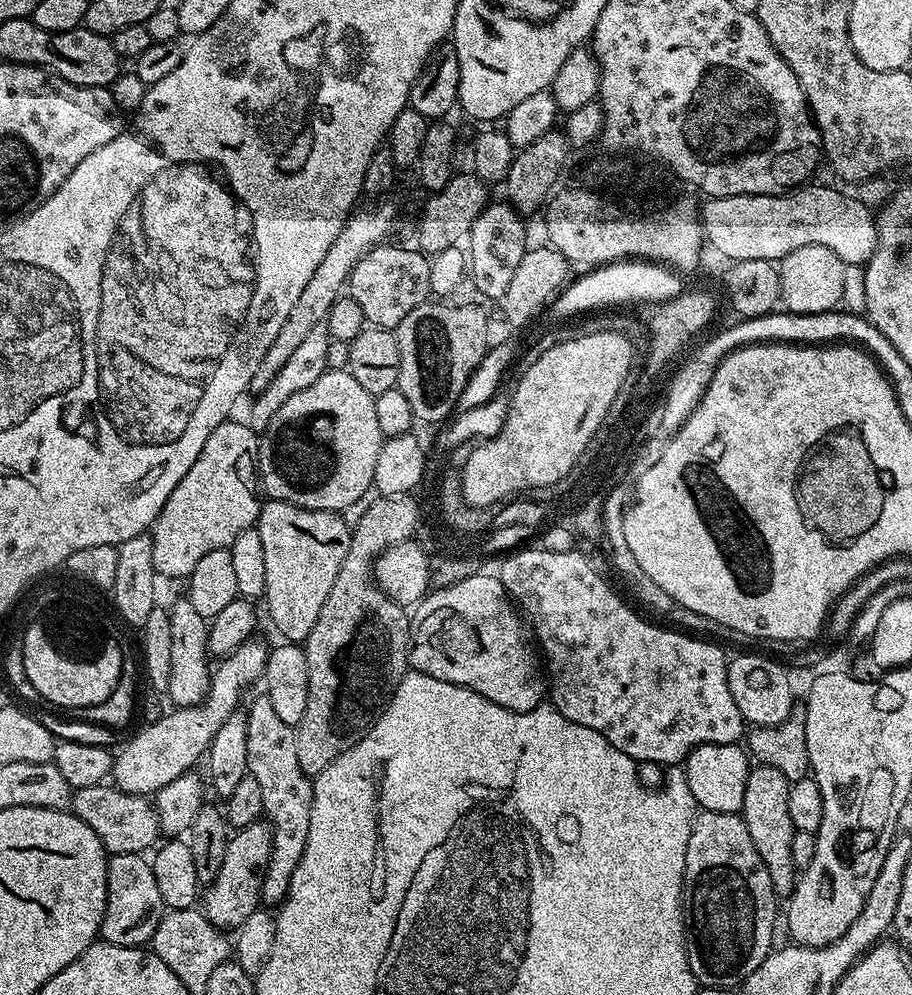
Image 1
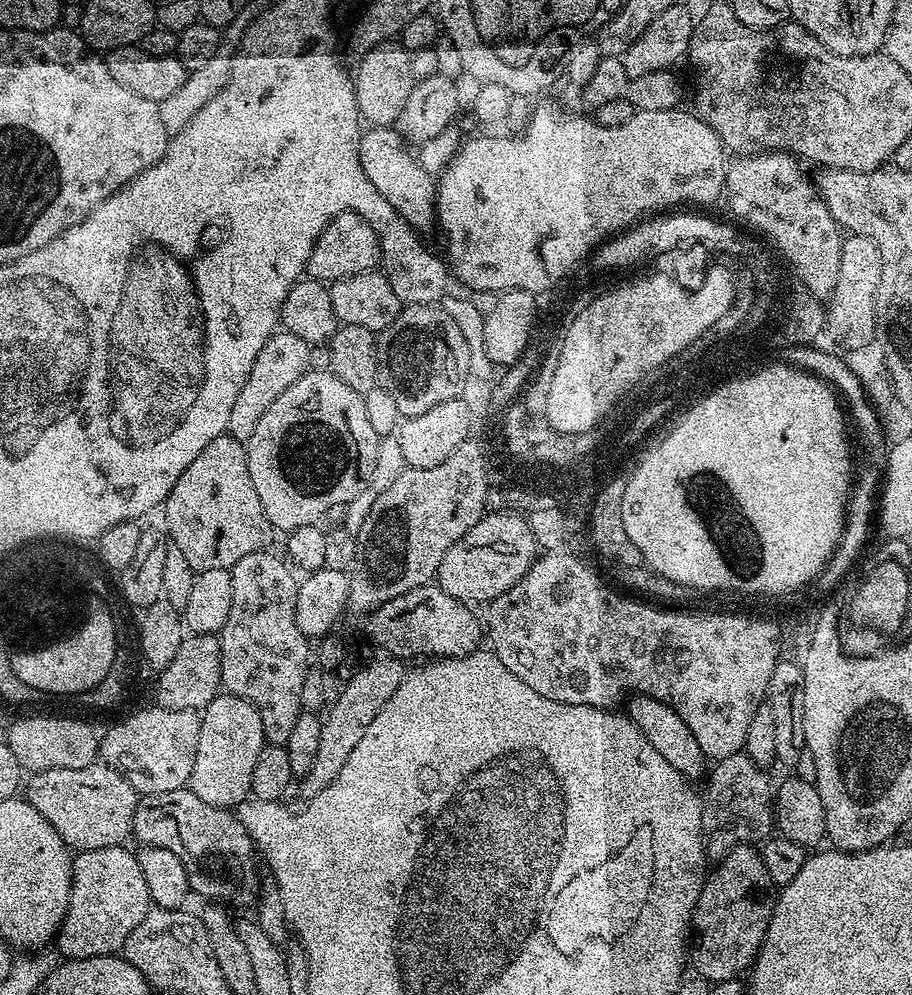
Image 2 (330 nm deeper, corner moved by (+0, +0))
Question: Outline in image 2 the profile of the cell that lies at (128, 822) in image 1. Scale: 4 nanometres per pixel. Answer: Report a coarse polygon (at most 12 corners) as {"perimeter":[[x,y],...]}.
{"perimeter":[[191,787],[145,795],[132,836],[189,889],[257,903],[258,852],[235,811]]}

